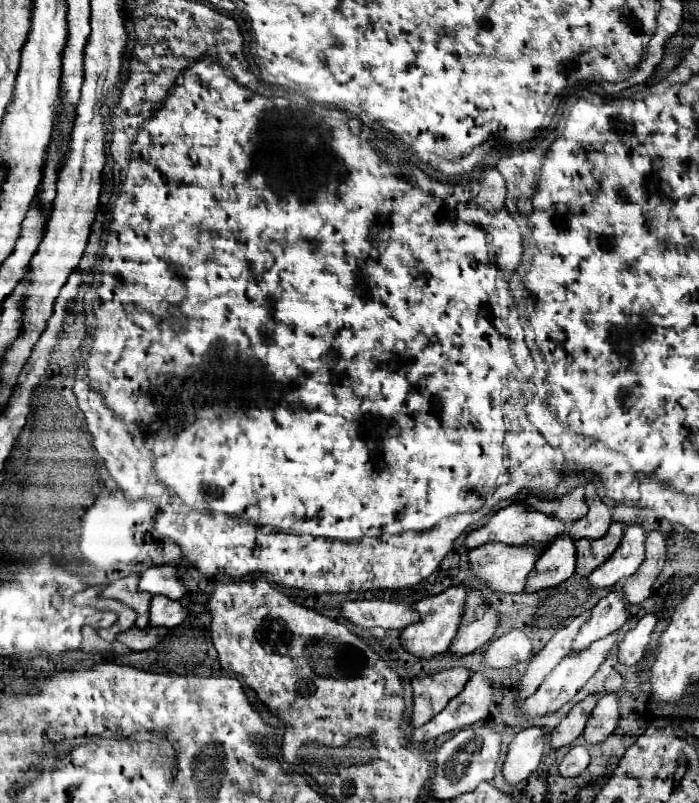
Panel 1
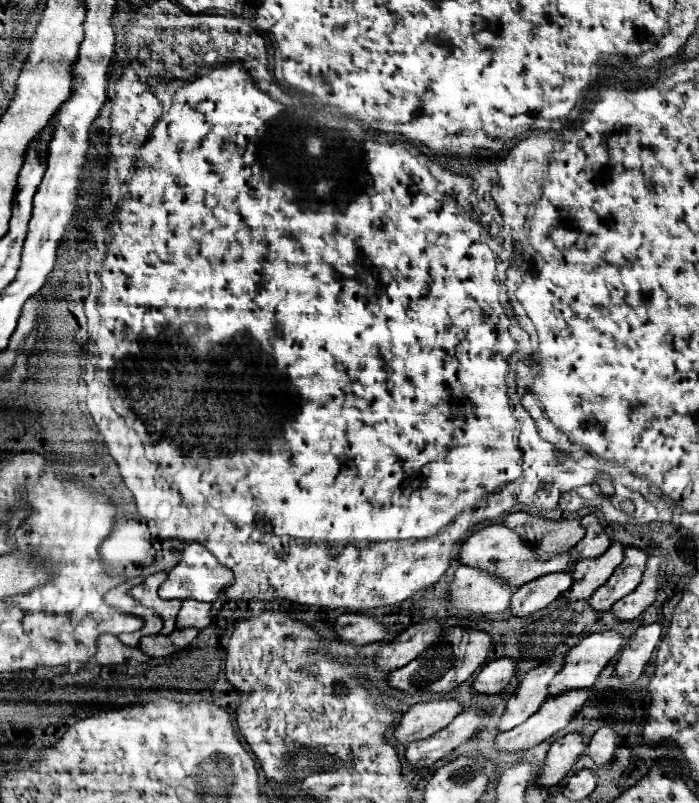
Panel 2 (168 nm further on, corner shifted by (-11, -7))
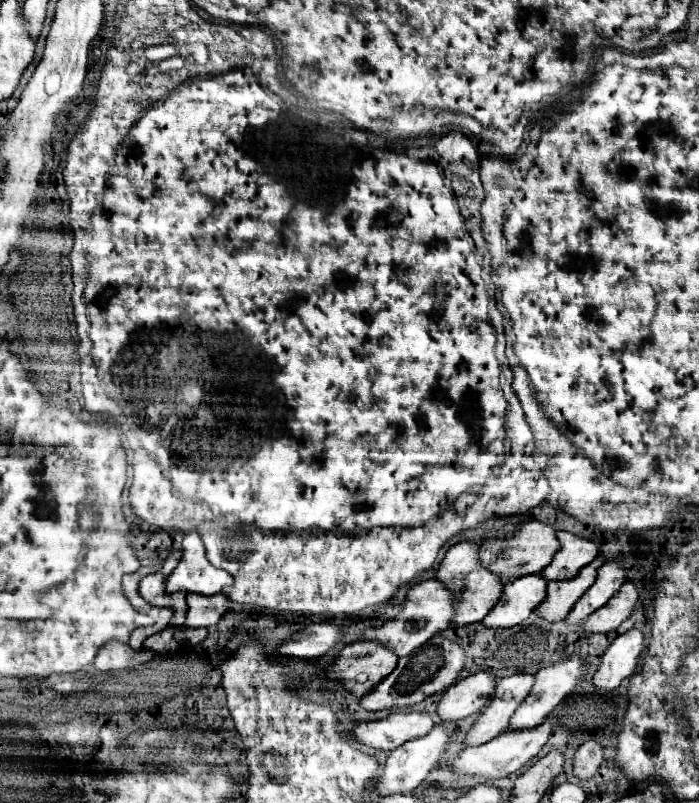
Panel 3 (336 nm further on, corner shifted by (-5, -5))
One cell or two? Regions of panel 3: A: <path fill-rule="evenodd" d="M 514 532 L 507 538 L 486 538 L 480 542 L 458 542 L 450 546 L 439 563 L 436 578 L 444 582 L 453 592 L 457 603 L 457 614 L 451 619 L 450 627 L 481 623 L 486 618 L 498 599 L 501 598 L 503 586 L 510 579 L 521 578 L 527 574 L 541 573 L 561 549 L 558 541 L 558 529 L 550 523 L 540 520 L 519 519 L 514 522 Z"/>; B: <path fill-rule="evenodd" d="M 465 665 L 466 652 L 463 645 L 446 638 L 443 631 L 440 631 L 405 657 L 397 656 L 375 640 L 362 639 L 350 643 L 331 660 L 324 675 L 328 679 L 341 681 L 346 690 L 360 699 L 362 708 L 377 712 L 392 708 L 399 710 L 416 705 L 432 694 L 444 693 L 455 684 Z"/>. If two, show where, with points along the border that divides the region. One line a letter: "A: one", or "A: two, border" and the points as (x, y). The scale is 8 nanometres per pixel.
A: two, border (481, 544), (479, 548), (481, 563), (487, 569), (511, 578)
B: two, border (399, 657), (393, 668), (372, 689), (359, 698)

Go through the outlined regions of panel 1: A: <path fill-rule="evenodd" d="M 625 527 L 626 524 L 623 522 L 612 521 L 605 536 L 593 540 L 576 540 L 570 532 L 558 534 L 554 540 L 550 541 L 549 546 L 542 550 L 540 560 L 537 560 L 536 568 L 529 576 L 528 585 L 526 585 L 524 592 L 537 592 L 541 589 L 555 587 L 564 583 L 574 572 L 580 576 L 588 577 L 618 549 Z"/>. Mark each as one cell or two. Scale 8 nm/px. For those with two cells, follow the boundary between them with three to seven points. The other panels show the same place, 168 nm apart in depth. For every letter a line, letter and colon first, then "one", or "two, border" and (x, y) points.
A: two, border (576, 540), (576, 556), (576, 571)

